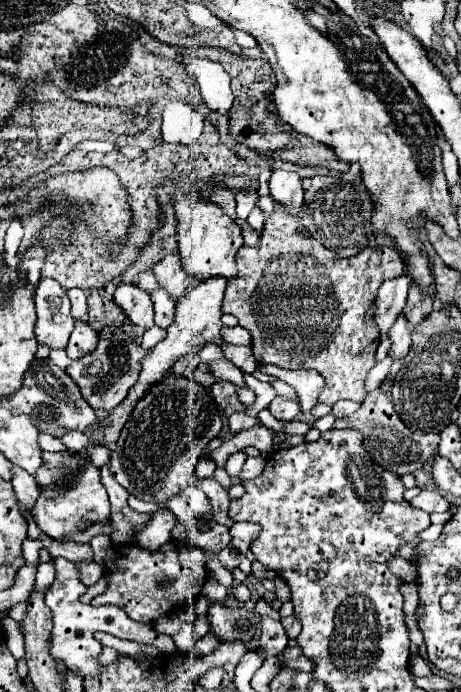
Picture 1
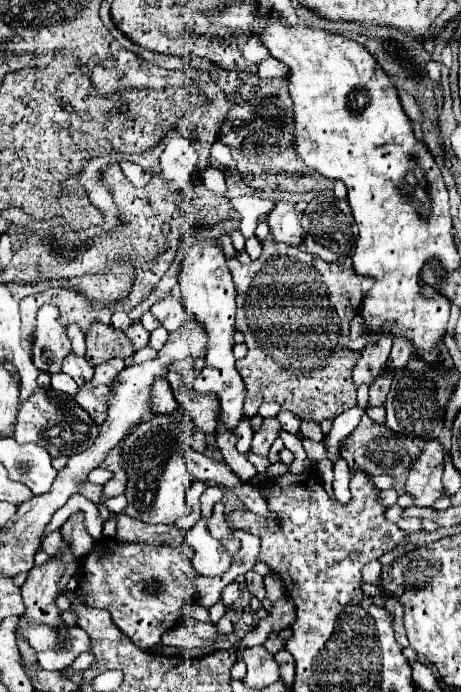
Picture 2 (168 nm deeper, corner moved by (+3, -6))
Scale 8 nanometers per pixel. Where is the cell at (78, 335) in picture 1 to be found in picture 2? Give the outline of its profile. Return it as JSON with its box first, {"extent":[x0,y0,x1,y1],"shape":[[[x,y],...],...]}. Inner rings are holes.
{"extent":[63,353,93,387],"shape":[[[73,353],[65,357],[65,361],[63,361],[63,373],[73,377],[73,381],[79,387],[89,383],[89,379],[93,379],[93,367],[85,361],[85,357],[77,357]]]}

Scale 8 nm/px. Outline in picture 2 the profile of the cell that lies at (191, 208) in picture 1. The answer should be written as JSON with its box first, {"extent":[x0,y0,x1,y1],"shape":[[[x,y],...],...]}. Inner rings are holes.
{"extent":[181,241,245,431],"shape":[[[213,241],[195,243],[187,251],[187,259],[181,269],[181,293],[183,293],[183,305],[195,321],[205,327],[205,333],[209,335],[209,347],[205,353],[205,367],[197,375],[197,381],[193,385],[193,391],[203,395],[215,395],[221,405],[221,423],[225,429],[235,431],[241,417],[243,417],[243,399],[245,399],[245,383],[241,375],[237,375],[235,369],[235,357],[233,357],[233,333],[235,333],[235,285],[231,279],[231,273],[227,269],[227,261],[223,255],[223,247]]]}

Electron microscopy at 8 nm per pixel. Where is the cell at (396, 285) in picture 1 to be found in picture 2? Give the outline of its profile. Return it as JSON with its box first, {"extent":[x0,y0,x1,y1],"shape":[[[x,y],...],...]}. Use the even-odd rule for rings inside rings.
{"extent":[353,335,391,385],"shape":[[[383,335],[375,345],[367,345],[361,353],[355,369],[353,369],[353,383],[359,385],[371,385],[383,371],[391,351],[391,335]]]}

